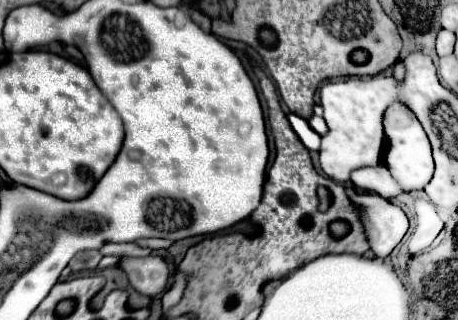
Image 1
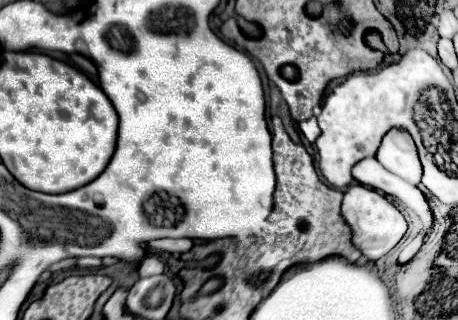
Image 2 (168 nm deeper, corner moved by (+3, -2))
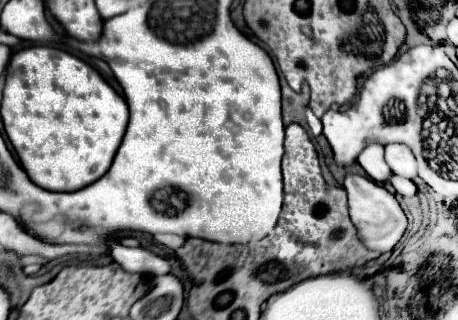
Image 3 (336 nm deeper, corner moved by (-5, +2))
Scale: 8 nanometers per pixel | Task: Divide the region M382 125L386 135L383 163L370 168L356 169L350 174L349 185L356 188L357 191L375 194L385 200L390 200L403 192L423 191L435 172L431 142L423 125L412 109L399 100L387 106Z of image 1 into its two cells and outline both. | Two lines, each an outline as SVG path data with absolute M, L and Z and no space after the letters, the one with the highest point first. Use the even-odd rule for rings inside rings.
M395 100L384 111L382 125L386 135L386 148L383 153L383 163L389 169L391 176L396 179L403 192L413 193L423 191L430 183L435 172L435 162L432 146L423 125L417 119L412 109L399 100Z
M384 163L370 168L356 169L350 174L349 185L357 191L375 194L385 200L403 194L403 190Z

